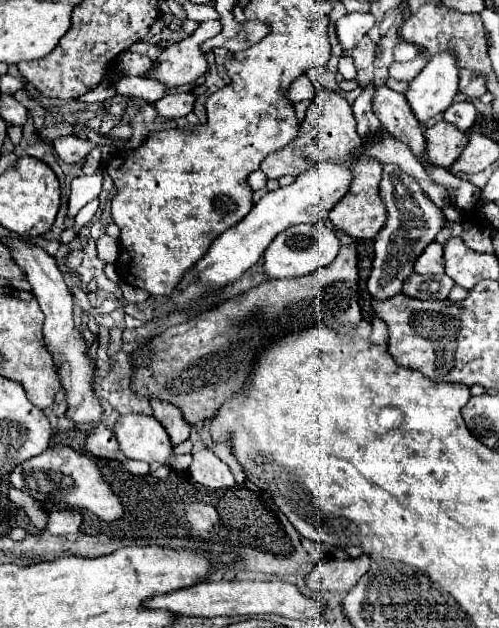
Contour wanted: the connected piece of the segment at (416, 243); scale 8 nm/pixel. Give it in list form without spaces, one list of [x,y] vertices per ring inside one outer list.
[[[383,165],[383,179],[381,179],[381,199],[387,205],[387,223],[375,237],[375,259],[373,271],[367,281],[369,293],[373,301],[389,299],[401,293],[403,279],[413,273],[413,265],[423,249],[435,241],[437,233],[445,227],[447,219],[443,211],[423,193],[419,183],[403,173],[397,165]]]

